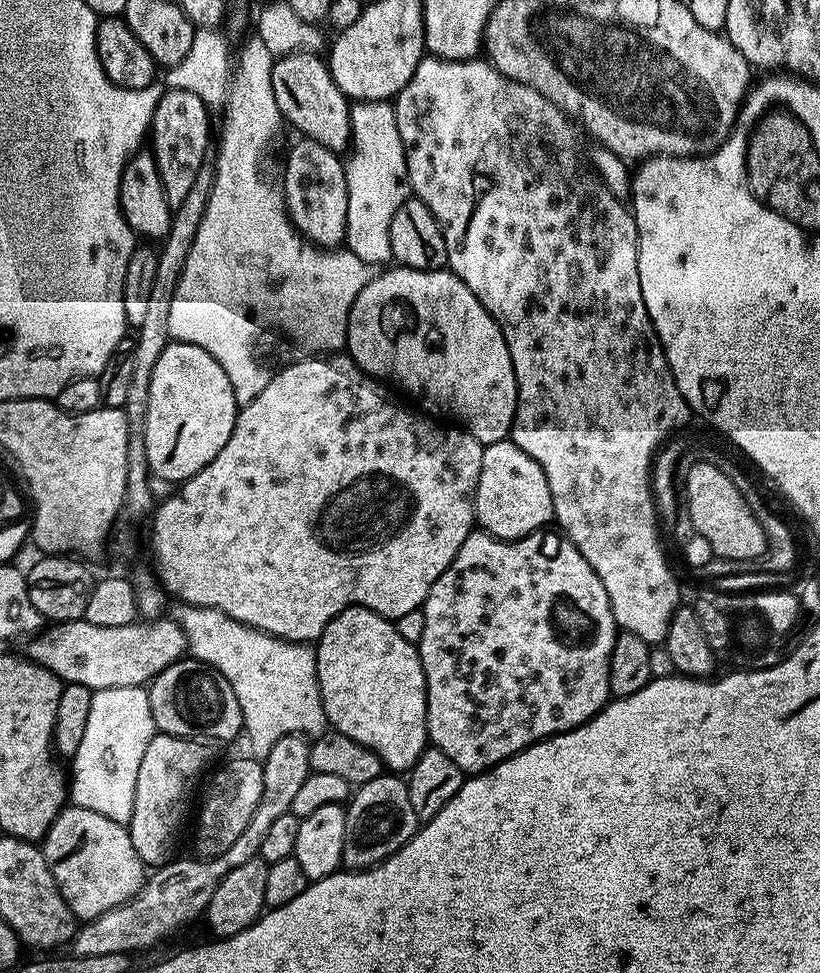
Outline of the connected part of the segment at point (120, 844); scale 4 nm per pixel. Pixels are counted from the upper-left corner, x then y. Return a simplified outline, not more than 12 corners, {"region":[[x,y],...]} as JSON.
{"region":[[65,806],[42,851],[83,922],[130,902],[146,866],[127,827]]}

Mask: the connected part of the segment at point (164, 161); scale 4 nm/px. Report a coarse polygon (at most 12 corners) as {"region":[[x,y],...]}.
{"region":[[168,88],[150,151],[173,210],[209,155],[210,109]]}

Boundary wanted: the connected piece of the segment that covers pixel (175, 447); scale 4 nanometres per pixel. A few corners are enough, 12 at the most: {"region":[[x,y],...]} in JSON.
{"region":[[170,342],[150,374],[146,458],[189,480],[226,446],[226,370]]}

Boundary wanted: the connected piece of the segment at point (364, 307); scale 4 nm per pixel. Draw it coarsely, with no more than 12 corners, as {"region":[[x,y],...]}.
{"region":[[399,266],[358,294],[347,355],[509,439],[502,330],[451,270]]}

